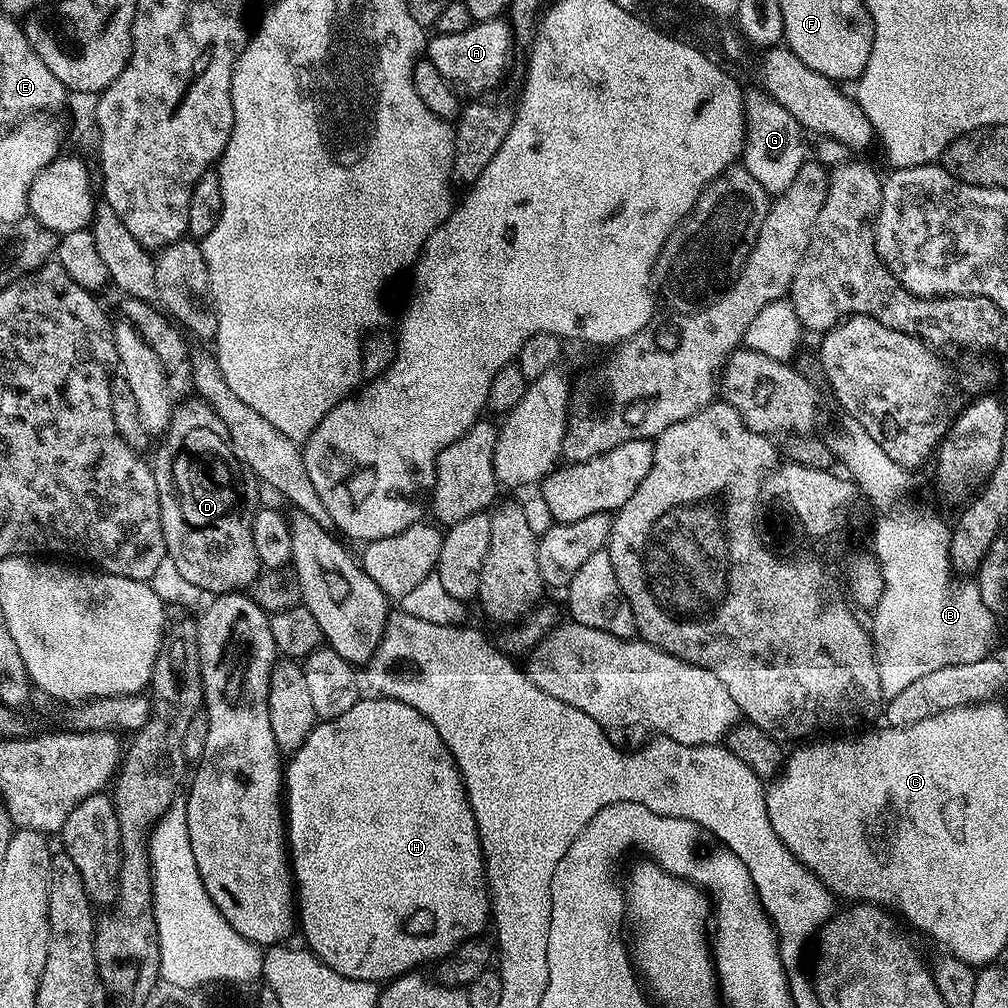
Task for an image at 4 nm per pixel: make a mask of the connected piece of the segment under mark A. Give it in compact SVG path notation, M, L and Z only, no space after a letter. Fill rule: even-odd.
M504 18L473 22L458 34L436 34L427 41L426 58L434 62L438 74L457 89L465 88L470 94L484 94L504 76L512 60L513 32Z

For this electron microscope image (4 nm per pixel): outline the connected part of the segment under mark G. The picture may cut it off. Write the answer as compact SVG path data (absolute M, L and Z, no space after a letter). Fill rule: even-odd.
M768 106L772 108L752 108L745 107L744 110L744 150L742 153L742 167L746 169L762 186L762 190L768 193L769 197L775 198L780 196L794 182L798 170L802 170L805 160L809 159L810 152L804 149L805 129L794 122L794 114L790 110L779 106Z

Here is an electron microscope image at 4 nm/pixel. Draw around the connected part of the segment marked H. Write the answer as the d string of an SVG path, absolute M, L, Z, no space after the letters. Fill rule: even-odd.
M384 696L361 698L357 704L350 706L350 710L346 710L346 714L342 714L333 720L317 723L316 728L310 730L306 742L302 742L298 746L298 750L287 757L283 769L284 791L282 793L282 803L286 809L286 847L292 865L294 899L298 909L298 928L302 933L302 936L304 932L305 942L303 941L303 943L306 945L307 951L316 955L316 957L318 957L326 966L330 966L330 970L338 970L338 974L342 974L346 978L371 980L373 982L387 982L424 966L420 964L428 964L431 960L434 960L433 962L444 960L455 951L460 943L464 943L467 940L471 940L481 935L480 931L483 930L484 923L487 925L490 920L490 907L487 878L484 874L484 851L480 845L480 835L478 834L478 826L476 825L477 821L472 813L472 807L468 801L468 795L464 789L464 783L460 777L460 771L454 762L454 758L450 754L450 750L442 742L438 730L434 730L434 726L430 726L430 722L426 718L422 718L422 714L418 714L418 710L414 710L414 706L406 706L406 702L388 700Z

